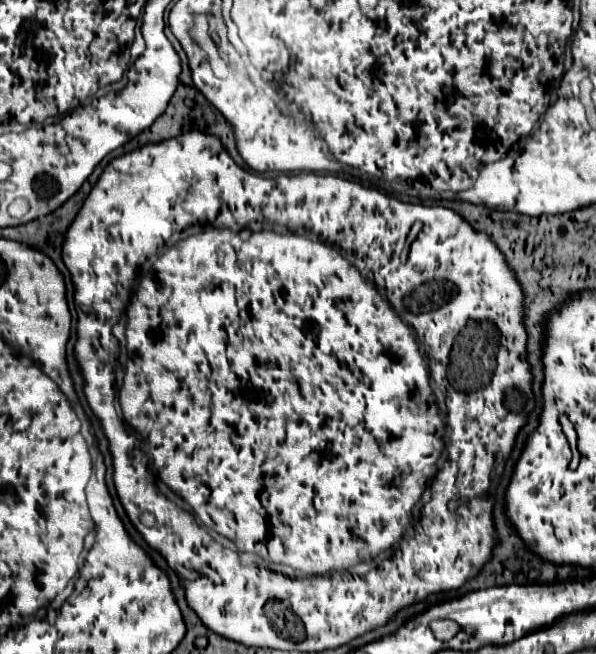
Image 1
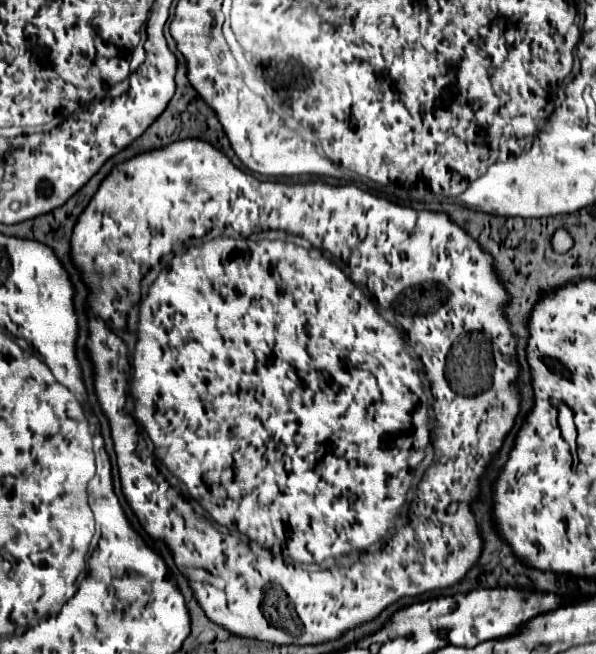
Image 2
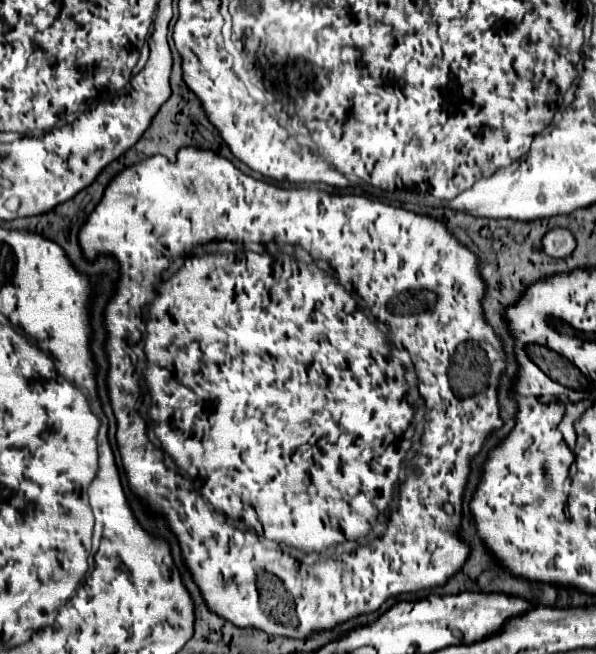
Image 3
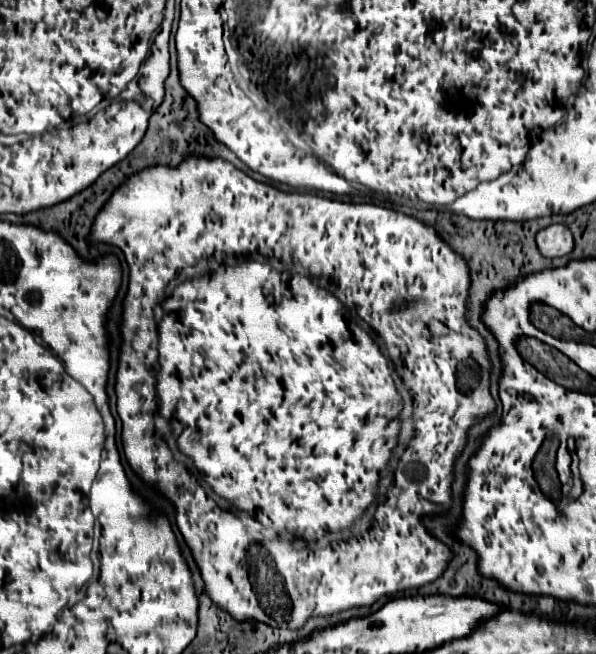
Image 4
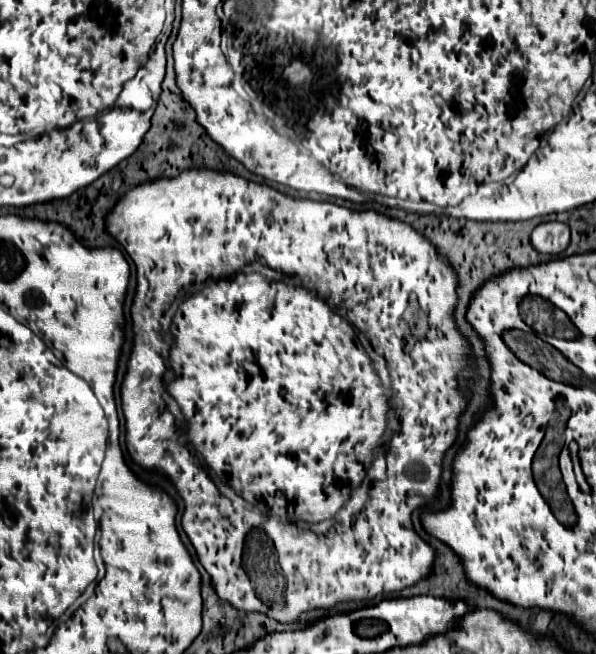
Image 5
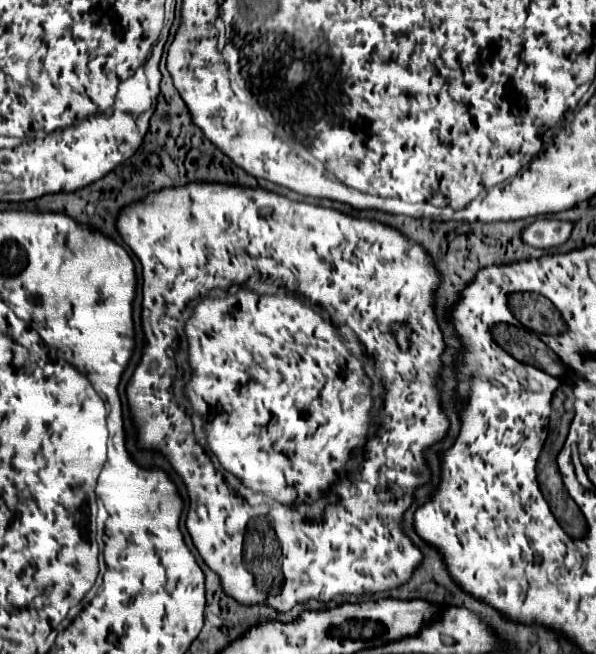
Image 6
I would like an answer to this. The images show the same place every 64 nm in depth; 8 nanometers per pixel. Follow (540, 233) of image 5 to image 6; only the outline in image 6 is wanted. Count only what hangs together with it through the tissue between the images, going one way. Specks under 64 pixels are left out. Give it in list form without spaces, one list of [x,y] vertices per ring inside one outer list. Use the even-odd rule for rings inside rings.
[[[536,220],[530,224],[524,232],[522,238],[526,244],[540,248],[540,250],[550,250],[560,244],[564,244],[570,238],[572,224],[562,222],[562,220]]]

